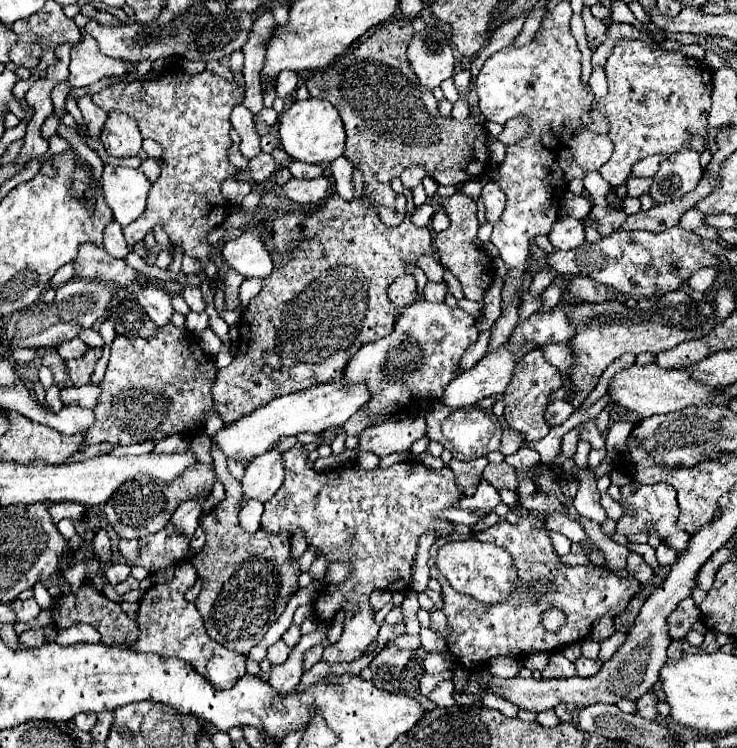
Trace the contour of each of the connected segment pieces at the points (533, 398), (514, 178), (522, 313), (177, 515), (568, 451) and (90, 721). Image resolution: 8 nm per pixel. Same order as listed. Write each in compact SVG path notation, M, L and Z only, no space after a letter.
M535 349L531 353L527 353L525 357L521 357L515 365L511 383L507 385L505 393L503 393L503 403L505 403L505 421L509 423L511 429L517 429L521 433L525 433L527 441L539 441L549 433L547 421L543 419L543 411L549 403L549 395L561 387L561 375L559 369L549 365L543 357L541 349Z
M559 1L553 7L553 11L543 19L539 31L531 39L531 43L527 43L523 47L509 45L501 51L493 53L485 61L481 73L475 79L477 95L479 95L479 109L487 117L487 121L507 123L513 117L525 115L529 121L529 129L531 129L525 139L507 147L507 155L505 155L503 163L497 167L499 179L495 179L495 183L507 195L505 211L499 217L499 221L493 225L493 233L491 233L491 241L499 249L499 257L509 267L503 291L501 291L501 303L505 303L509 299L515 305L521 303L519 293L521 293L523 275L529 267L527 259L529 259L531 241L537 235L547 235L551 231L551 225L559 217L557 215L559 213L559 195L565 191L567 183L571 179L583 179L585 173L599 169L601 165L605 165L609 161L609 157L613 153L613 143L611 143L611 139L607 139L607 135L595 135L595 133L587 131L585 125L581 123L581 115L589 113L589 109L593 105L593 91L589 87L585 87L581 81L581 51L577 47L575 37L569 31L569 17L571 17L569 1Z
M535 299L535 301L523 301L521 307L519 307L519 321L531 317L531 315L539 309L539 305L541 305L541 299Z
M193 499L193 501L185 501L177 507L177 511L171 517L171 523L185 535L185 537L193 537L195 529L199 527L199 515L201 515L201 507L203 507L205 499Z
M571 429L569 433L565 433L563 435L563 455L573 457L577 451L577 443L579 443L579 429Z
M79 713L73 717L73 723L81 729L81 731L89 731L97 721L97 715L95 713Z

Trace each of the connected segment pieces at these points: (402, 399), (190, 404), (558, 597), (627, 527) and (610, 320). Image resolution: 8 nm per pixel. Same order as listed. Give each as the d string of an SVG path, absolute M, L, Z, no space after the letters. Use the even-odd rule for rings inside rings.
M417 299L413 305L401 309L391 335L379 339L377 343L363 345L363 349L351 357L343 377L347 383L367 381L371 401L365 407L373 415L395 405L409 407L423 395L435 395L441 399L447 383L457 375L463 351L475 343L477 335L479 331L475 327L475 319L463 309L451 309L445 303Z
M167 323L163 327L157 327L157 333L153 337L147 337L147 339L129 339L129 337L123 337L123 335L117 335L113 345L111 345L111 359L109 359L109 365L107 365L107 373L101 381L101 395L97 399L97 405L93 407L93 413L95 413L95 423L89 427L87 435L85 435L85 445L83 449L87 449L87 445L93 445L97 443L111 443L111 445L131 445L131 443L145 443L145 441L159 441L159 439L165 439L169 435L175 435L175 433L191 433L191 431L199 431L205 427L207 423L207 417L209 413L213 411L213 397L211 397L211 387L215 383L215 377L217 377L217 367L215 367L215 359L207 357L201 347L199 347L199 339L195 335L191 335L187 329L179 329L175 327L173 323Z
M523 515L515 525L507 521L499 521L497 525L485 529L483 533L469 535L469 539L495 543L513 557L513 563L519 575L515 581L515 591L511 597L507 597L499 605L483 605L473 597L457 593L435 565L435 551L441 547L441 541L437 541L431 547L429 571L431 571L431 577L437 579L443 587L443 599L445 599L443 613L447 615L447 625L451 631L447 637L447 645L449 645L449 651L459 659L459 663L471 671L483 669L491 657L499 657L499 655L519 657L519 655L531 655L531 653L561 651L565 645L585 639L589 633L589 627L601 615L605 613L619 615L627 607L631 597L641 589L641 583L635 581L633 577L627 577L627 579L617 577L613 571L605 567L595 567L595 565L569 567L561 563L547 531L537 529L539 523L543 523L541 517ZM551 607L561 609L567 617L557 631L547 631L541 625L543 611Z
M627 483L621 487L623 495L623 517L617 521L617 533L621 535L635 535L635 533L649 533L653 529L659 539L669 545L677 555L683 553L691 541L691 533L677 527L679 517L679 505L677 505L677 491L669 483L655 483L655 485L643 485L643 483ZM633 507L635 511L629 511Z
M681 289L665 293L653 299L641 299L637 307L627 307L621 301L605 301L605 303L579 303L563 307L571 323L575 323L575 335L571 339L573 365L571 365L571 381L577 391L571 395L571 405L579 409L589 393L595 389L595 381L599 375L623 353L661 353L683 341L699 339L711 331L715 323L715 311L707 301L693 301Z

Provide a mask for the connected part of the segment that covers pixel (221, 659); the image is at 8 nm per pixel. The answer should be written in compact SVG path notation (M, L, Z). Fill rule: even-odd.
M185 561L175 567L175 577L167 583L157 583L145 591L139 603L139 639L135 643L135 651L143 653L157 653L163 657L177 657L187 661L197 673L201 673L215 689L229 689L233 687L241 675L245 675L245 657L241 653L229 651L209 639L203 627L203 619L195 607L195 603L185 601L185 593L197 581L195 567Z

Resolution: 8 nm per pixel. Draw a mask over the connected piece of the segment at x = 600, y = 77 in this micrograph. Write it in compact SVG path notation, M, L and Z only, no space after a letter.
M595 67L595 69L593 69L591 79L589 79L589 85L591 85L591 89L595 91L595 101L599 101L601 95L607 93L607 79L605 79L603 67Z

